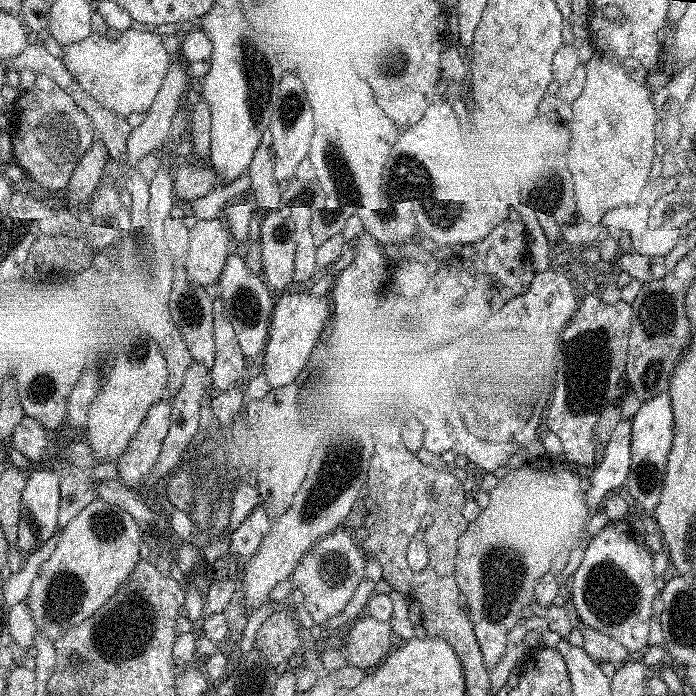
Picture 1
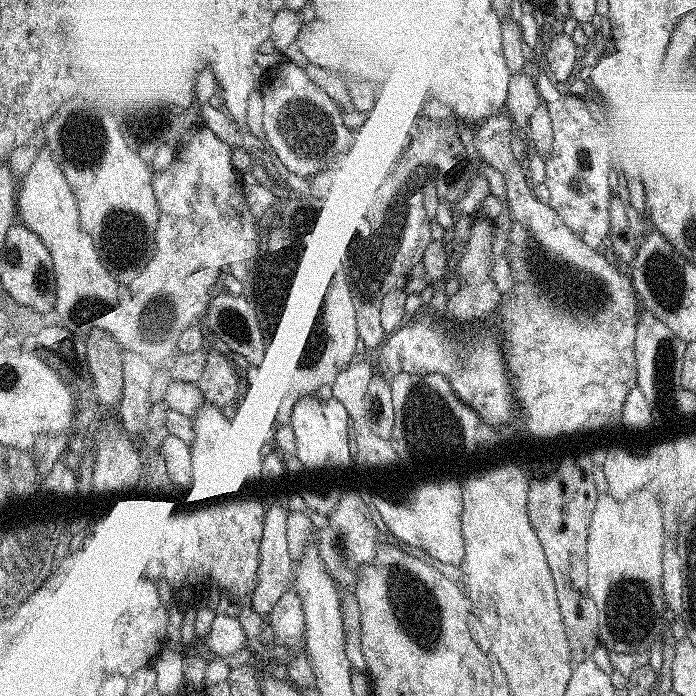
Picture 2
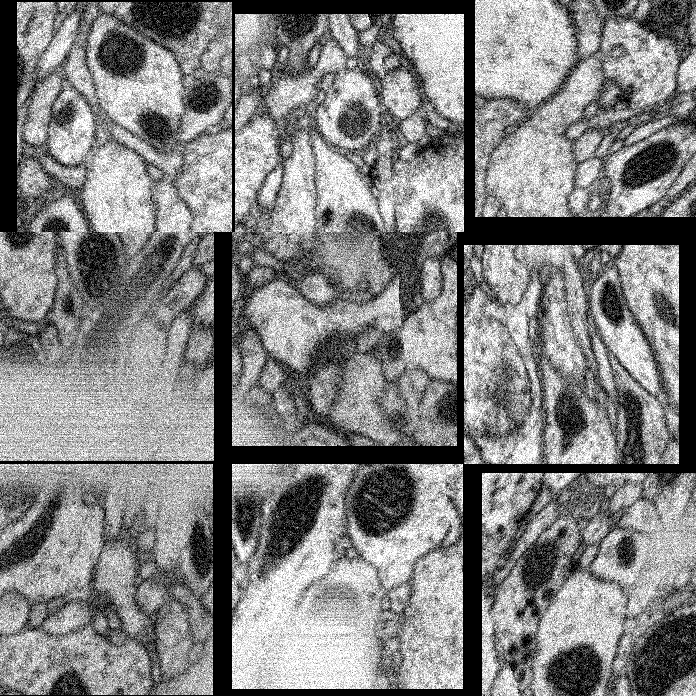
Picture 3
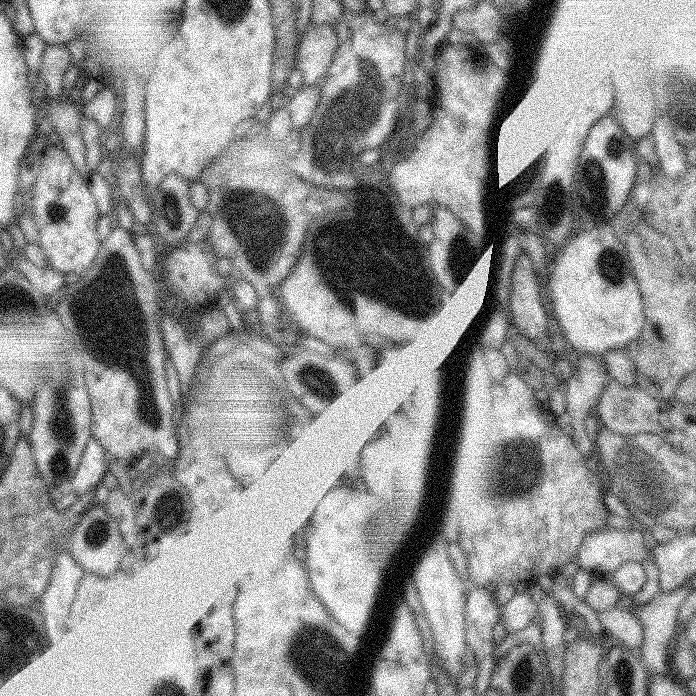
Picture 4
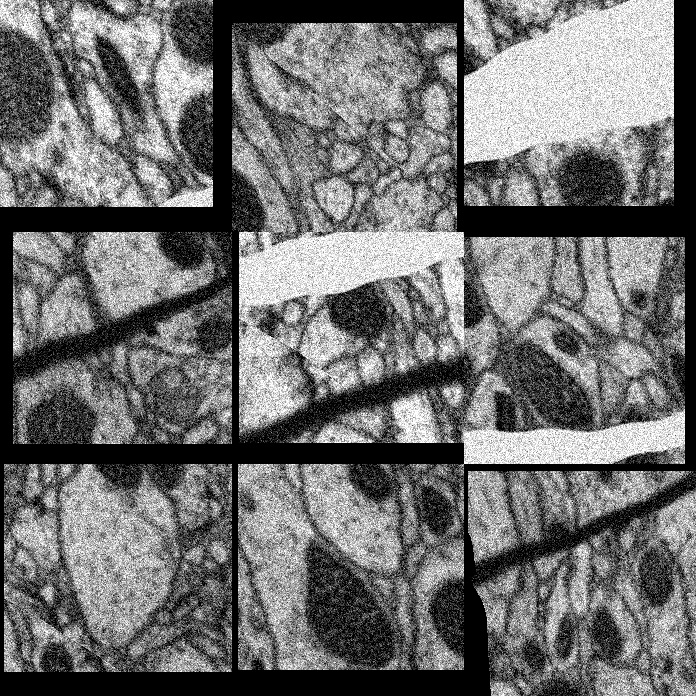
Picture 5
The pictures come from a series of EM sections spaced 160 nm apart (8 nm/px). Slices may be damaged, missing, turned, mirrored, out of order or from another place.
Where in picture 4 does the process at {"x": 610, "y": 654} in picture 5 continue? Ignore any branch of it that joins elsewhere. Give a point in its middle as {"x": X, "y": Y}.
{"x": 97, "y": 541}

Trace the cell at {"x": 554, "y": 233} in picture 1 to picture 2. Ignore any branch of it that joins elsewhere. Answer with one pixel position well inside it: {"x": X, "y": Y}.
{"x": 572, "y": 323}

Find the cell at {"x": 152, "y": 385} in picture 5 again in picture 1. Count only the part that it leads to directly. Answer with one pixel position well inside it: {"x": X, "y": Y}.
{"x": 49, "y": 133}

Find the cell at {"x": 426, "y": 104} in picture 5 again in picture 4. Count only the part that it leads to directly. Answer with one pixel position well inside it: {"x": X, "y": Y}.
{"x": 630, "y": 574}

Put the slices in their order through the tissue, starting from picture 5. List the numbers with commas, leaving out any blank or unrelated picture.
5, 4, 2, 3, 1

